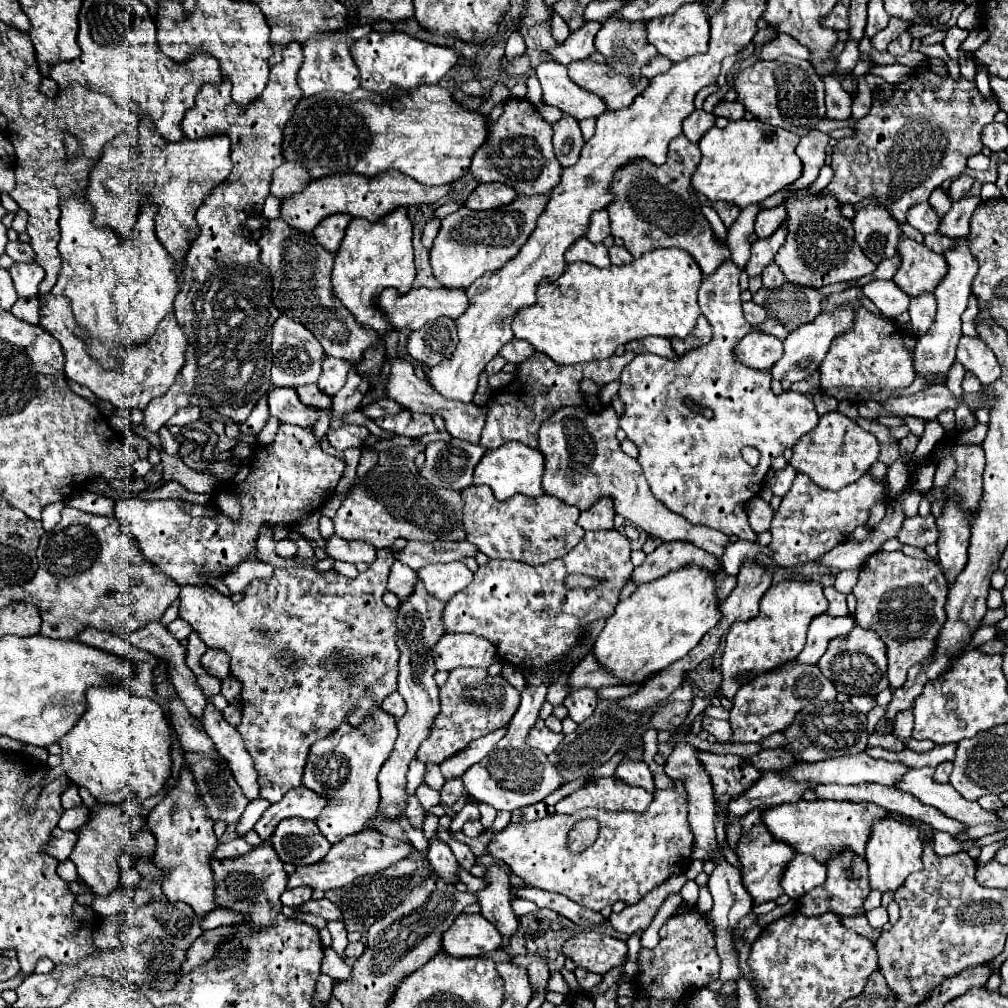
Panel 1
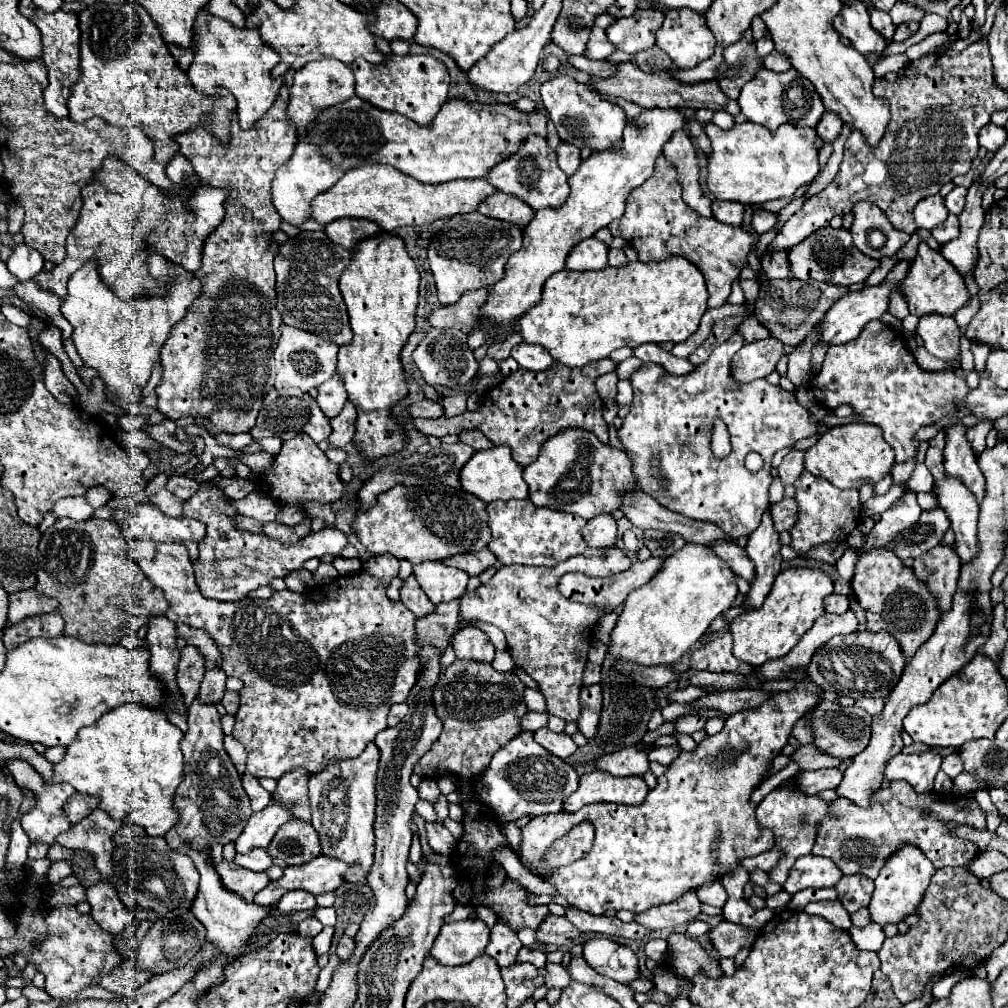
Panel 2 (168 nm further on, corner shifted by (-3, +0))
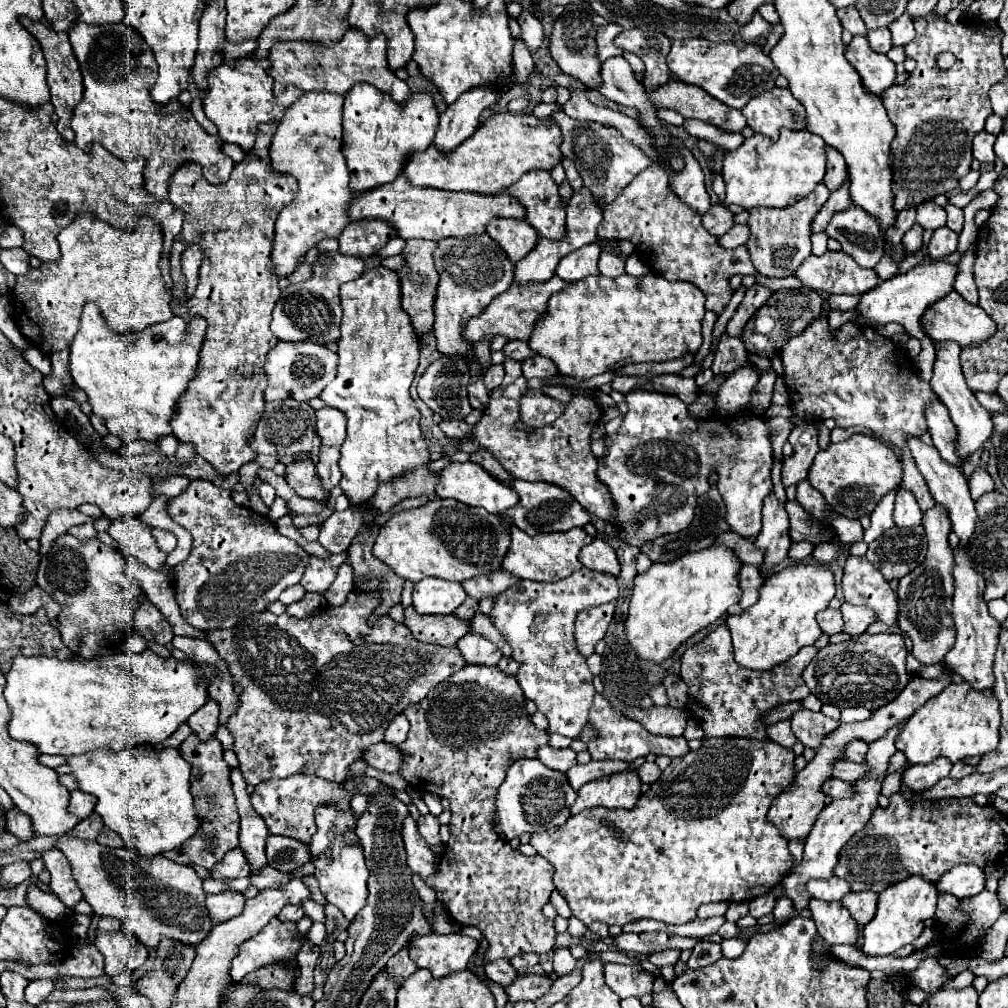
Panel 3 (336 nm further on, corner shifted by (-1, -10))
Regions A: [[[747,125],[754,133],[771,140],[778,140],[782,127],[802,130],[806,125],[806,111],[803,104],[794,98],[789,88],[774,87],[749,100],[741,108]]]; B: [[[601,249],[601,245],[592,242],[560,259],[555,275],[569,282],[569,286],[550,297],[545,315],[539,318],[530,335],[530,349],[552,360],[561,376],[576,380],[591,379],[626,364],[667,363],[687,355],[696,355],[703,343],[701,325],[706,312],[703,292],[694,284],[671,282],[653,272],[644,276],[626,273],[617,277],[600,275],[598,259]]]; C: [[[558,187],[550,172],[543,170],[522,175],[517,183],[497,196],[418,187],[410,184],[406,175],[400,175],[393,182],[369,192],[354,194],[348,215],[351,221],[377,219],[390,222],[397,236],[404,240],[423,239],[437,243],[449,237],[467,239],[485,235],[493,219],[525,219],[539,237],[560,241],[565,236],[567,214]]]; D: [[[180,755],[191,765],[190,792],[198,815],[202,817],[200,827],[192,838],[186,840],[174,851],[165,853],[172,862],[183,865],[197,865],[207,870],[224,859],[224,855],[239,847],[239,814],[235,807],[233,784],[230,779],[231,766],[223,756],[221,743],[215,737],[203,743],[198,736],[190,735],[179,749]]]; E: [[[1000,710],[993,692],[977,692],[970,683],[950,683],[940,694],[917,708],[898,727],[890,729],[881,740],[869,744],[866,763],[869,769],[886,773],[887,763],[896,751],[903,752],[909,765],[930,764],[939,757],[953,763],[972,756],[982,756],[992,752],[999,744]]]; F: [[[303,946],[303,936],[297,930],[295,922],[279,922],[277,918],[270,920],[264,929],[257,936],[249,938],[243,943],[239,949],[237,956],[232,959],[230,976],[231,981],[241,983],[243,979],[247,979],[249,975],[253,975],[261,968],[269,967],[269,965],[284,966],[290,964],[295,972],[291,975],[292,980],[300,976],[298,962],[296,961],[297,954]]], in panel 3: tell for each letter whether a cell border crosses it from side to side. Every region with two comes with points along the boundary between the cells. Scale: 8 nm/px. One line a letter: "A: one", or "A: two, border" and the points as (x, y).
A: one
B: two, border (598, 274), (586, 275), (569, 283)
C: two, border (505, 191), (510, 193), (524, 206), (525, 218)
D: one
E: two, border (906, 721), (899, 729), (894, 740), (894, 747), (897, 750)
F: one

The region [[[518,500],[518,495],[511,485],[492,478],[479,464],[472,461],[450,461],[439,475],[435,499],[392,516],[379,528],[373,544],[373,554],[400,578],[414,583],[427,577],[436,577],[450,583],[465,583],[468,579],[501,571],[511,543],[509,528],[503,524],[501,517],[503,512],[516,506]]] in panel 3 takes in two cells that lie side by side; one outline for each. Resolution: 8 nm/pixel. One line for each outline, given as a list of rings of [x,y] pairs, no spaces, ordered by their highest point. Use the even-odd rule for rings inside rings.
[[[450,461],[441,470],[435,489],[435,498],[453,499],[462,502],[464,505],[480,507],[501,516],[503,512],[516,506],[519,500],[511,485],[503,484],[503,482],[492,478],[490,473],[486,472],[482,466],[472,461],[464,463]]]
[[[431,499],[422,506],[397,513],[380,527],[373,544],[373,554],[405,581],[418,583],[423,578],[436,577],[450,583],[465,583],[468,579],[501,571],[511,543],[509,528],[503,524],[501,517],[453,499]]]

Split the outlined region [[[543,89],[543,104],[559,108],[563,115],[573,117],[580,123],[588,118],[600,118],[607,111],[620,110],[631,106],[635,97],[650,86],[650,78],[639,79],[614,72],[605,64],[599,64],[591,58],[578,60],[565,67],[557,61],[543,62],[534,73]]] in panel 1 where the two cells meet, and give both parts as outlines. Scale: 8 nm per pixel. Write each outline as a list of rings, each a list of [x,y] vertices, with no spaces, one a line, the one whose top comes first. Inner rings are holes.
[[[591,58],[569,64],[569,78],[585,90],[603,98],[608,111],[620,110],[631,106],[635,97],[650,86],[650,78],[639,79],[614,72],[605,64]]]
[[[557,61],[543,62],[537,66],[533,74],[536,75],[541,83],[540,86],[543,89],[543,104],[559,108],[559,110],[563,112],[563,115],[567,114],[573,117],[573,119],[577,120],[577,123],[588,118],[600,118],[602,114],[608,111],[603,98],[575,84],[575,82],[569,78],[568,68],[563,64],[559,64]]]

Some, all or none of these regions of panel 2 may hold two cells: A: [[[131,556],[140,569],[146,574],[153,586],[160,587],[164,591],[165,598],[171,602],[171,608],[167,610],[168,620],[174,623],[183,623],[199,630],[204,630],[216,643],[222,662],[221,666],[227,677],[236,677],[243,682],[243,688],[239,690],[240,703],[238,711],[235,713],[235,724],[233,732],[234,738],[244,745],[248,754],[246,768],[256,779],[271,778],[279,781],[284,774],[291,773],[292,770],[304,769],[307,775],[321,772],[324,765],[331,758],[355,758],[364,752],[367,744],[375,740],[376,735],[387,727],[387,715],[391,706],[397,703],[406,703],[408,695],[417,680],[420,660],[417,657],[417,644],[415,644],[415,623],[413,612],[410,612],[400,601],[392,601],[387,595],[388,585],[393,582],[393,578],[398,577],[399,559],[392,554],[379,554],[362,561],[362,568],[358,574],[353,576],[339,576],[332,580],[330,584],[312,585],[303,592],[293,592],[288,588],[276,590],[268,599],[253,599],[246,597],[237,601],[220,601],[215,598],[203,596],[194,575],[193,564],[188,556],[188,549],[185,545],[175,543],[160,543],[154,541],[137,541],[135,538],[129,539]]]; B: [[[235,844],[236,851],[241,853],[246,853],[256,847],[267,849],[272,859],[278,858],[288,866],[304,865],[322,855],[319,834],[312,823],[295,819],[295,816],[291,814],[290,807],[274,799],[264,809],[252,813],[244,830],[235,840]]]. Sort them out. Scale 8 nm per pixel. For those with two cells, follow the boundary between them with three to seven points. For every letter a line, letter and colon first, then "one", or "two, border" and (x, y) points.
A: one
B: two, border (294, 819), (286, 821), (275, 832), (267, 848)

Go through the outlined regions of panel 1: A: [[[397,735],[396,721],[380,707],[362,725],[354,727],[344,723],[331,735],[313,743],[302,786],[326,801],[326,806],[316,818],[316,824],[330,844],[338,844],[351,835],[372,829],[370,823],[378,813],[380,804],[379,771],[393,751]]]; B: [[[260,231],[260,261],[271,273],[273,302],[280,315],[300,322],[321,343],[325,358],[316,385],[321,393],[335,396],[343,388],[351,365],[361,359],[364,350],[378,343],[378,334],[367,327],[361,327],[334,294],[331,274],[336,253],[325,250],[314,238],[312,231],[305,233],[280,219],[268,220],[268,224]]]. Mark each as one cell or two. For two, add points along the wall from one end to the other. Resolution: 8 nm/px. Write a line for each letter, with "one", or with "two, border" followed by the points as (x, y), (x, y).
A: one
B: two, border (325, 355), (345, 359), (352, 364)

